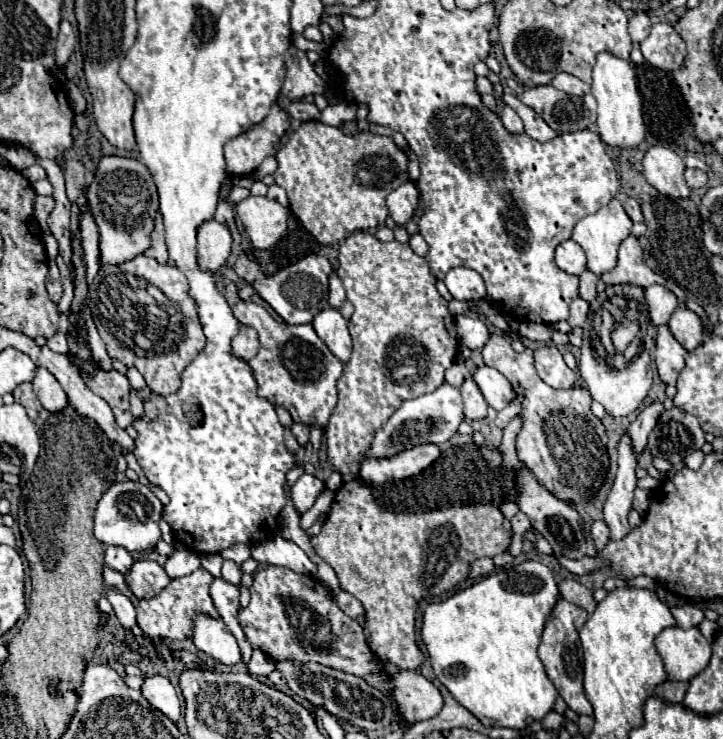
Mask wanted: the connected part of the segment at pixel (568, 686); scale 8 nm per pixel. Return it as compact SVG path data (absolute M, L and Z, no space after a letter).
M560 599L552 611L552 617L550 617L546 629L544 629L538 653L544 663L548 679L552 681L552 685L556 687L560 697L566 701L566 705L578 715L592 717L592 705L588 703L588 699L584 695L584 687L582 687L584 657L582 657L582 645L580 645L580 637L578 637L578 631L584 627L586 619L588 619L588 613L584 609L568 603L566 599Z

